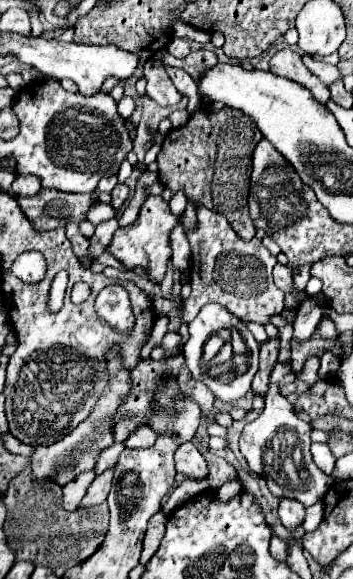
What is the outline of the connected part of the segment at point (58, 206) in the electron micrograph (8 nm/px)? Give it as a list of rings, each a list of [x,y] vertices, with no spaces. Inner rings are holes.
[[[41,189],[35,197],[19,199],[19,207],[23,215],[29,219],[35,231],[49,231],[65,223],[67,217],[83,217],[87,215],[91,201],[99,199],[103,203],[111,203],[111,195],[103,193],[63,193],[57,189]]]

